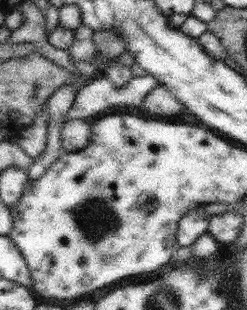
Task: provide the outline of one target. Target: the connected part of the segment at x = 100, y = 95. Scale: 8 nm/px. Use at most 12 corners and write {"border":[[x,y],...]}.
{"border":[[151,75],[125,85],[89,79],[77,87],[69,119],[111,107],[139,107],[157,87]]}

